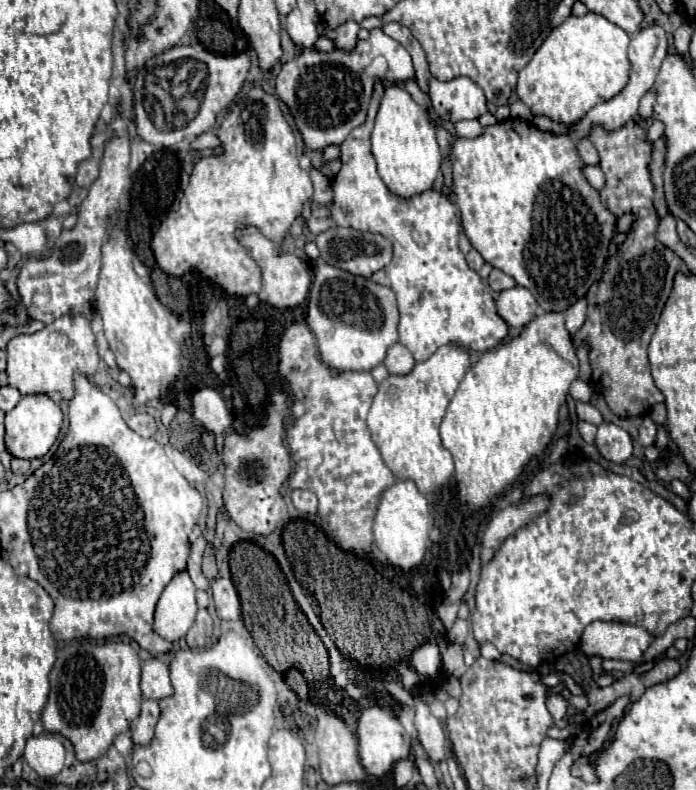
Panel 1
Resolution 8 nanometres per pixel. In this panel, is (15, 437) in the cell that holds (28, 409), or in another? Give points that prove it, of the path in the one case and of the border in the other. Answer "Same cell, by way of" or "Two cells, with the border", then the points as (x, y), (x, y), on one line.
Same cell, by way of (17, 423)

